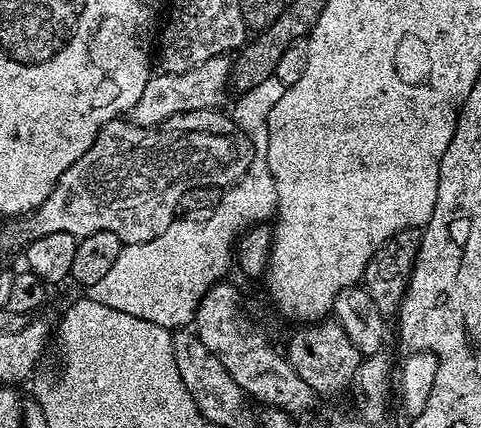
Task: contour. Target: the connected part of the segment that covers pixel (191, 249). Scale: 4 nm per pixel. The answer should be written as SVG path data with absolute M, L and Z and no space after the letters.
M273 76L262 80L262 84L257 84L255 88L243 91L237 97L240 99L237 100L236 107L230 110L230 117L240 131L252 141L254 153L250 160L250 168L246 168L246 172L237 180L236 185L227 187L221 193L225 194L221 196L220 203L213 208L212 215L202 219L201 222L180 216L168 225L162 236L154 236L154 240L121 245L118 260L114 260L110 272L106 272L106 276L102 276L98 284L87 287L87 298L98 304L106 304L106 308L126 312L126 316L138 316L142 320L150 320L150 324L158 324L173 332L191 327L195 323L196 309L200 307L206 292L210 292L210 288L221 281L227 275L224 273L234 266L234 251L240 235L248 227L265 223L275 215L278 192L274 192L274 176L270 176L268 167L268 117L274 104L282 100L284 89L285 86Z

